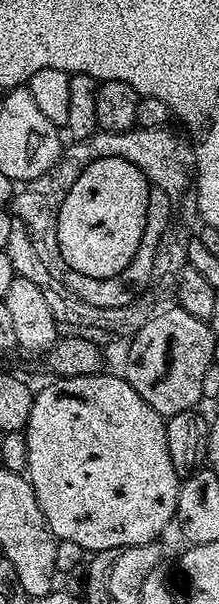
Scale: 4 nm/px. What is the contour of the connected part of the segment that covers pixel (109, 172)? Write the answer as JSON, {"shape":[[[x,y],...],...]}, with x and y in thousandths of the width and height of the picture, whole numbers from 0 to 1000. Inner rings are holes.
{"shape":[[[457,262],[329,301],[265,356],[274,421],[329,447],[489,464],[603,434],[658,387],[694,306],[648,281],[566,262]]]}

